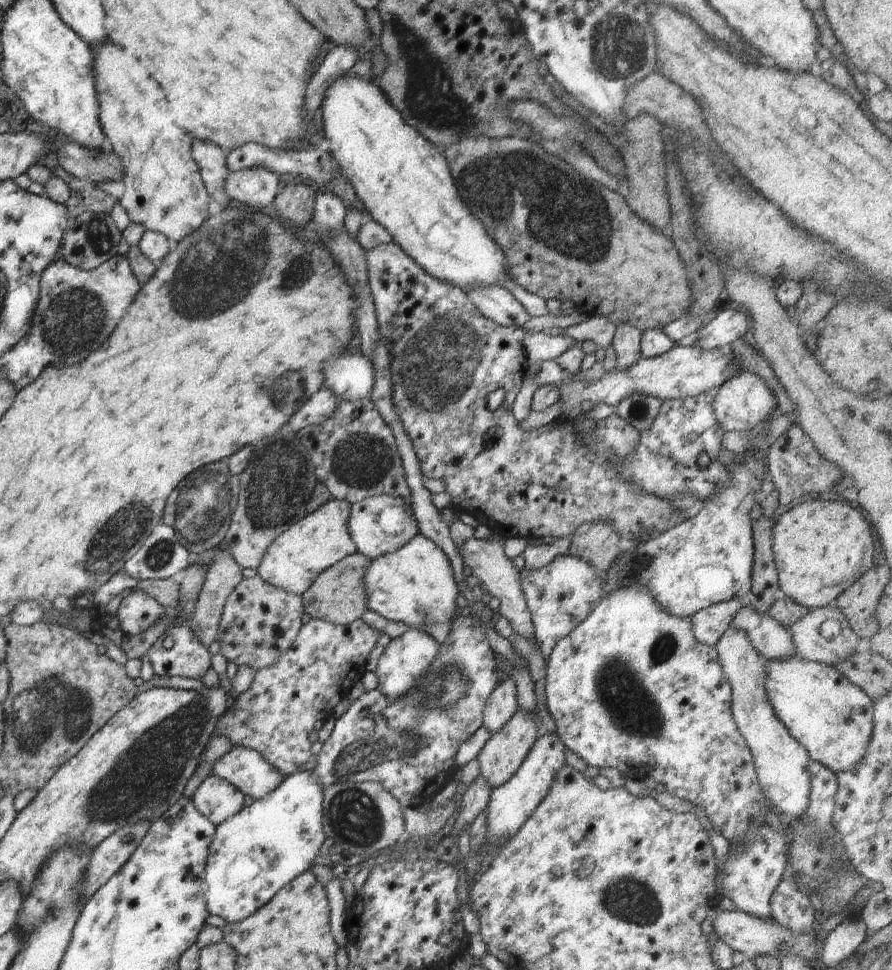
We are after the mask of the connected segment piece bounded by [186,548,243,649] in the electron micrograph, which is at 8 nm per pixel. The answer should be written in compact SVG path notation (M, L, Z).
M221 548L216 550L212 555L212 564L210 564L210 570L208 570L204 578L194 613L191 615L186 625L192 634L196 634L196 638L202 642L204 648L208 649L208 647L214 643L228 596L230 596L234 588L238 586L242 580L242 569L234 562L234 558L230 556L230 552L228 552L228 550L222 550Z

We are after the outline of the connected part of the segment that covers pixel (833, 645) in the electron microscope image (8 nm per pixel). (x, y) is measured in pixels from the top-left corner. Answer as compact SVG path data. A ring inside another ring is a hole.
M826 607L811 609L802 620L790 626L789 633L796 655L809 662L832 666L856 652L856 646L861 641L850 629L842 610L837 607L831 610ZM831 618L840 622L842 634L837 639L828 640L820 634L820 626Z

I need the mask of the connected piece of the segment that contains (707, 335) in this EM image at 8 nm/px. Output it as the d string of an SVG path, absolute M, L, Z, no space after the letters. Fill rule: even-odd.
M722 308L710 324L698 330L700 335L694 346L700 350L727 350L733 342L744 338L751 322L742 312Z

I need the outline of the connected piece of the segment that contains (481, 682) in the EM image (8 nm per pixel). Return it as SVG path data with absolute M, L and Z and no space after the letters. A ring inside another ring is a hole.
M463 613L450 624L450 636L440 645L438 658L430 662L430 668L420 676L412 690L408 690L408 696L392 702L378 689L366 691L336 719L334 730L311 770L324 790L343 781L372 782L380 784L402 807L415 808L430 802L453 780L459 769L455 762L456 752L482 727L484 706L502 674L497 670L495 653L486 642L484 624L478 617Z

